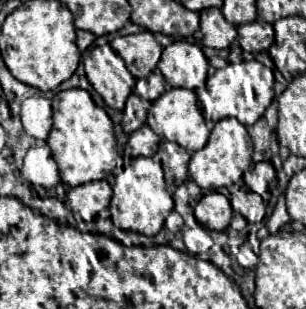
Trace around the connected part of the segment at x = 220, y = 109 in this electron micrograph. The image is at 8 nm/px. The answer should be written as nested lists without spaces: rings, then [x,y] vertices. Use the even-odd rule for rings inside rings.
[[[256,59],[242,63],[228,63],[214,71],[207,79],[207,94],[198,97],[198,107],[206,121],[217,122],[224,117],[234,117],[242,125],[254,125],[274,99],[274,72]]]

